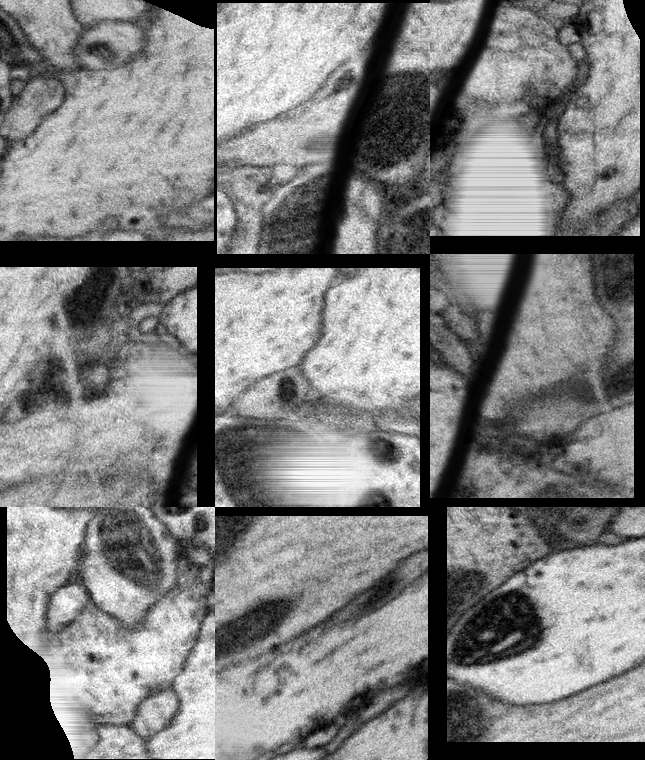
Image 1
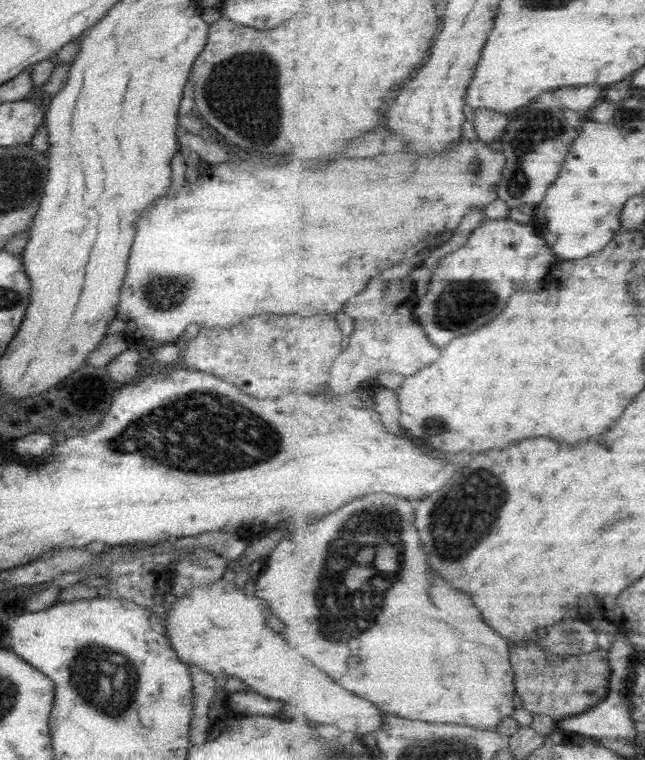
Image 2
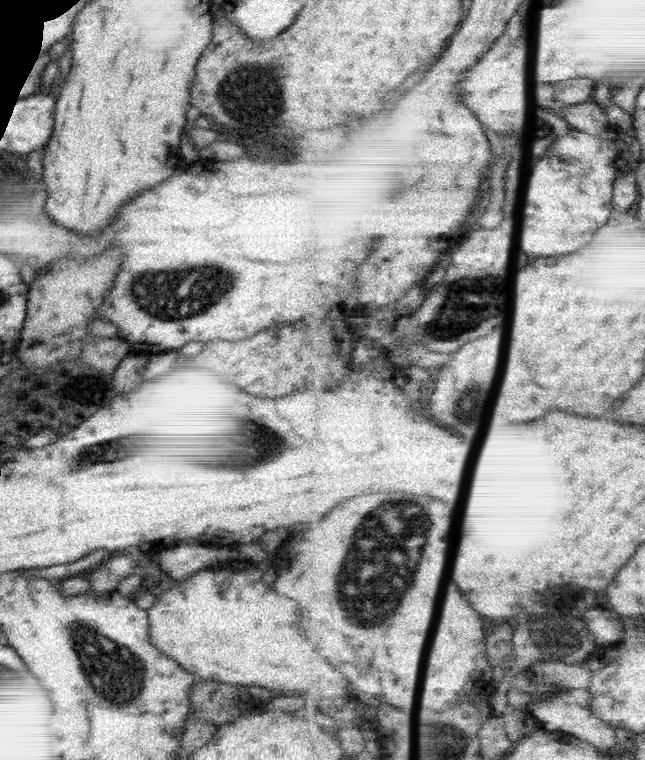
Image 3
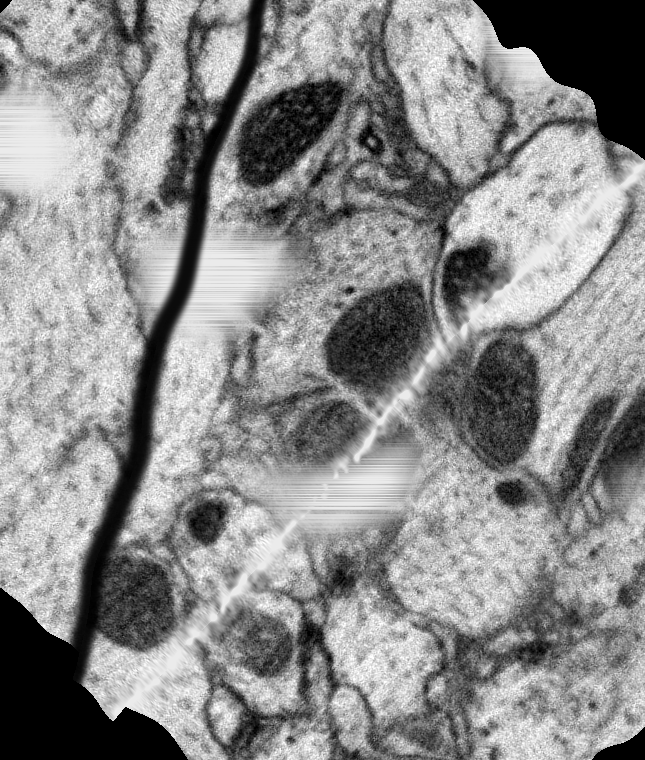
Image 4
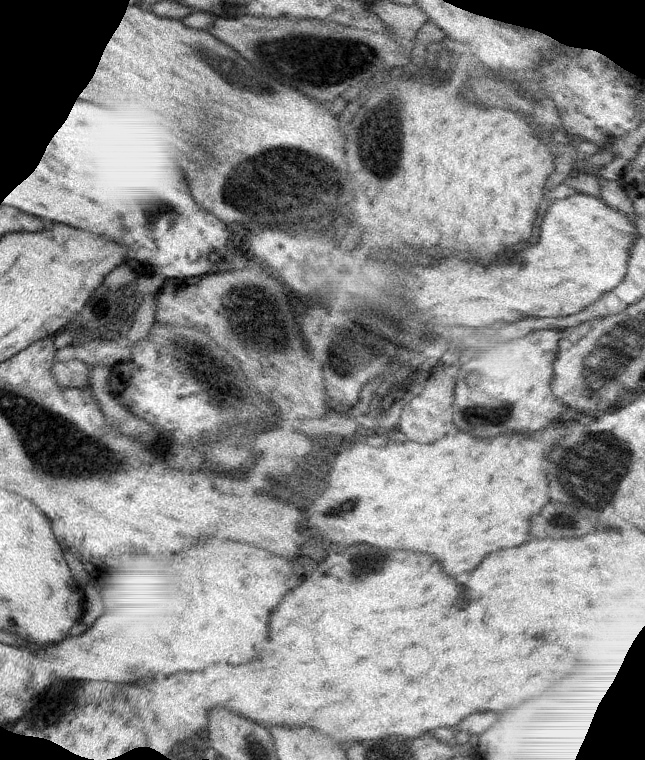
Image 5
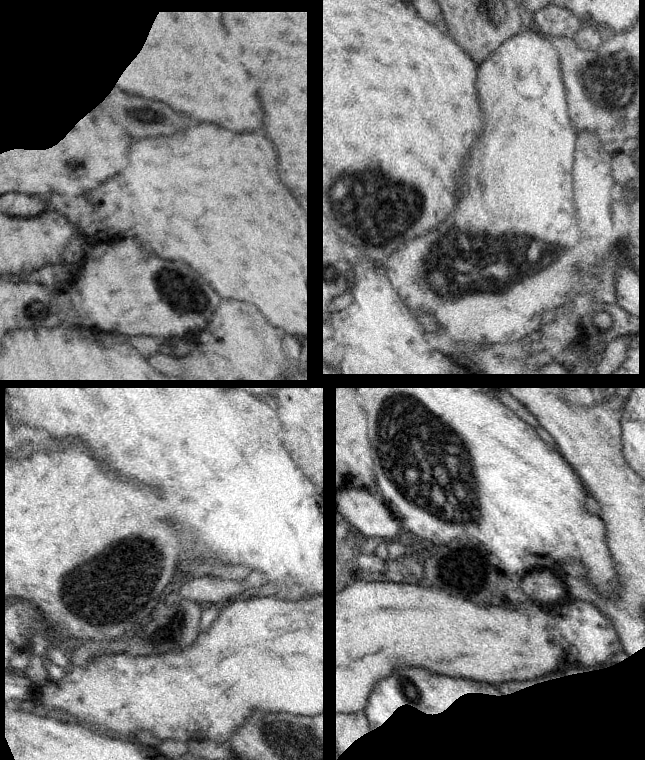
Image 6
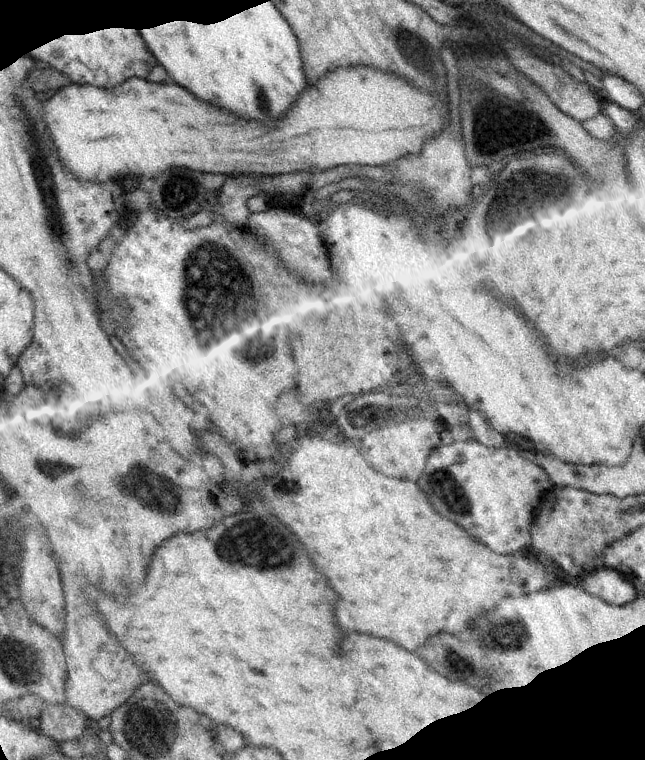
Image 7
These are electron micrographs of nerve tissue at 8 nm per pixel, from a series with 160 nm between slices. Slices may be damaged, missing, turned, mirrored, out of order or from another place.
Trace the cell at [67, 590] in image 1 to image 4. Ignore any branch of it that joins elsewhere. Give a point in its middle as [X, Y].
[225, 716]

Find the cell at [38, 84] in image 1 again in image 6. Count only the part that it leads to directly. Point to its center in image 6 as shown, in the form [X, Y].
[478, 5]

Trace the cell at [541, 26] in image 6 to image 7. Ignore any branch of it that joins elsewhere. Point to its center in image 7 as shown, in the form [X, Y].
[62, 724]

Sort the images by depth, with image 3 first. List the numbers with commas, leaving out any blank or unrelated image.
3, 2, 6, 7, 5, 4, 1

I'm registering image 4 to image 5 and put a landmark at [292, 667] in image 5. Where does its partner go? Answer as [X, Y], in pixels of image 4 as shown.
[57, 288]

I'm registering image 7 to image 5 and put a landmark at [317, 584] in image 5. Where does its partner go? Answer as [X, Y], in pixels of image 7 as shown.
[199, 534]

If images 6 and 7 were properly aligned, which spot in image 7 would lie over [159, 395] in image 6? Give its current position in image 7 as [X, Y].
[498, 376]

